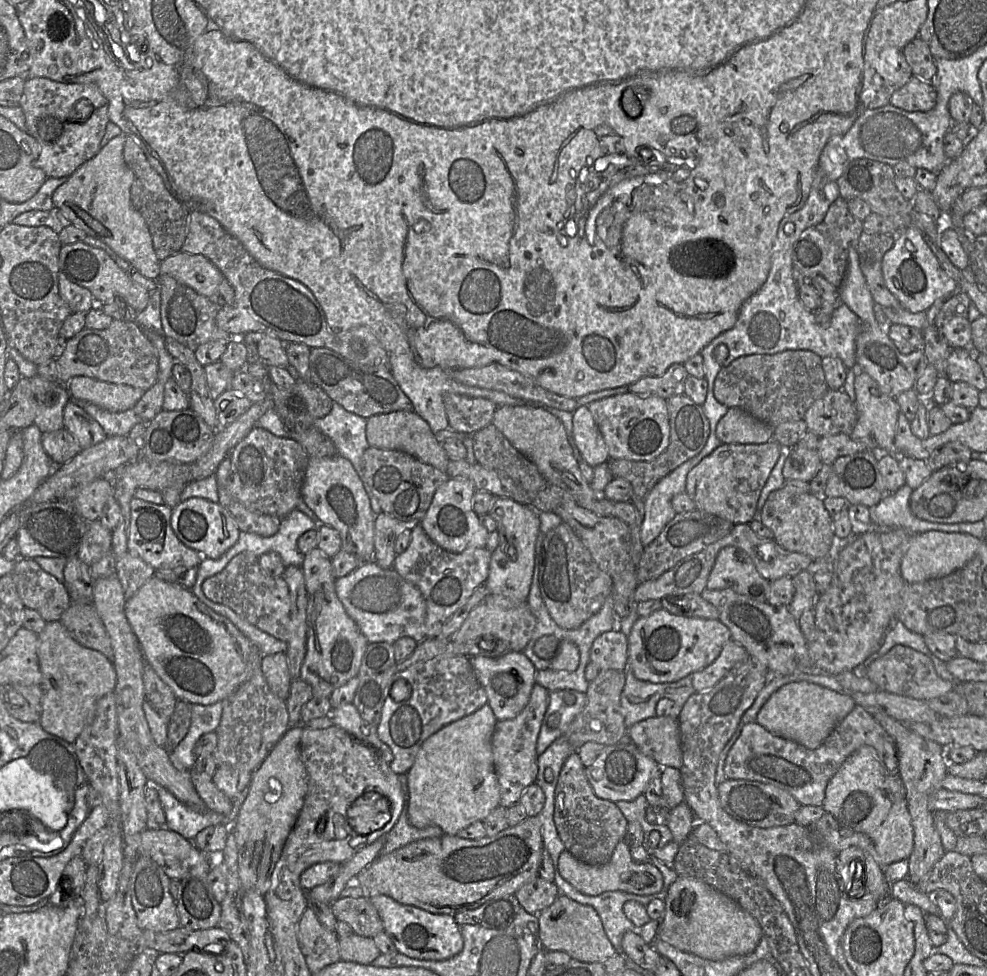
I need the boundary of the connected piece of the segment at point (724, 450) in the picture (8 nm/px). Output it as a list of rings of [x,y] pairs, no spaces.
[[[771,440],[764,444],[721,444],[703,458],[687,475],[685,493],[702,510],[736,524],[754,520],[758,499],[769,475],[777,463],[782,448]]]

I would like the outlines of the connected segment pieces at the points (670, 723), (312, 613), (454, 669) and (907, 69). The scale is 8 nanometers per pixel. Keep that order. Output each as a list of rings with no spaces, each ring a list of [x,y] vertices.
[[[647,718],[627,728],[627,732],[637,748],[660,767],[680,769],[682,749],[678,718]]]
[[[316,547],[304,555],[302,570],[307,591],[307,649],[300,670],[300,679],[311,686],[313,697],[330,698],[335,689],[343,686],[358,675],[362,658],[369,642],[357,624],[346,613],[336,594],[336,578],[333,575],[331,558],[327,557]]]
[[[440,655],[419,662],[397,672],[392,684],[397,680],[410,684],[411,696],[403,702],[395,702],[389,695],[386,697],[377,735],[391,749],[393,760],[389,764],[390,769],[395,774],[405,775],[414,764],[422,744],[431,735],[479,710],[488,703],[488,697],[474,673],[470,657],[463,655]]]
[[[885,48],[882,51],[880,51],[880,57],[876,57],[876,51],[875,51],[875,59],[873,60],[873,69],[870,72],[870,80],[864,80],[861,92],[859,94],[859,99],[861,104],[867,108],[867,109],[876,109],[881,108],[883,106],[886,106],[890,104],[890,98],[892,94],[902,88],[905,84],[908,83],[908,81],[913,76],[911,67],[907,63],[905,56],[903,54],[903,51],[898,48]]]

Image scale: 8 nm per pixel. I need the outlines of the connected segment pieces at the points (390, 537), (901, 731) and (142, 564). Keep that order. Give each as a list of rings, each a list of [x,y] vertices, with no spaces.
[[[384,512],[376,515],[373,561],[381,568],[392,568],[397,555],[394,549],[397,537],[404,530],[412,531],[417,525],[420,525],[420,521],[401,521]]]
[[[882,712],[871,715],[891,736],[897,748],[899,775],[906,788],[907,807],[914,832],[914,846],[908,858],[909,874],[907,879],[916,884],[932,870],[945,853],[935,826],[934,813],[929,809],[928,801],[934,791],[942,788],[942,781],[947,774],[949,762],[945,755],[945,748],[938,743],[916,734],[906,724]]]
[[[128,551],[116,559],[116,575],[122,585],[125,602],[154,576],[155,570],[151,565]]]

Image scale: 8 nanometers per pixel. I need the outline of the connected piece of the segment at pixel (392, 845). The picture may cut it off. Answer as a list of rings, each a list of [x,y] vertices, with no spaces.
[[[405,795],[403,810],[395,826],[388,833],[378,838],[383,844],[380,855],[389,854],[415,841],[439,838],[442,835],[444,835],[444,832],[437,826],[419,829],[409,823],[407,815],[407,795]]]

